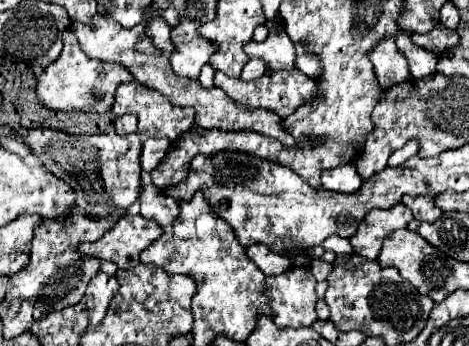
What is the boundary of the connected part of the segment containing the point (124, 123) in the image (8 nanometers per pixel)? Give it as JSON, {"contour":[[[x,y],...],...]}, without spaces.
{"contour":[[[124,115],[124,117],[118,117],[114,121],[114,127],[116,127],[116,133],[118,135],[130,135],[130,133],[136,133],[136,115]]]}

